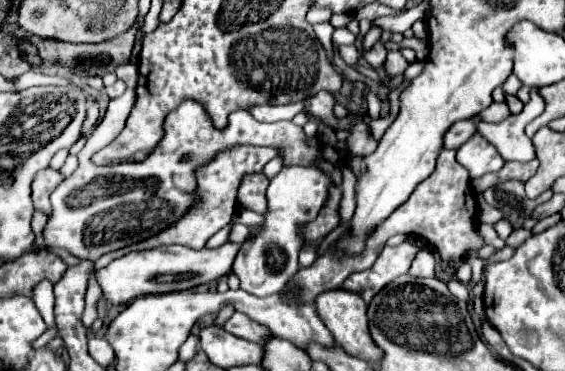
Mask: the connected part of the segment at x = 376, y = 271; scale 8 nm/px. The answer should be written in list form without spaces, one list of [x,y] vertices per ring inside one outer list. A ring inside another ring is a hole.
[[[404,241],[398,247],[384,247],[384,251],[376,259],[376,263],[370,269],[366,269],[366,271],[352,273],[342,283],[342,289],[358,293],[366,303],[370,303],[372,297],[384,285],[388,285],[396,277],[408,273],[410,263],[412,263],[416,253],[418,253],[418,249],[412,243],[408,243],[408,241]]]

